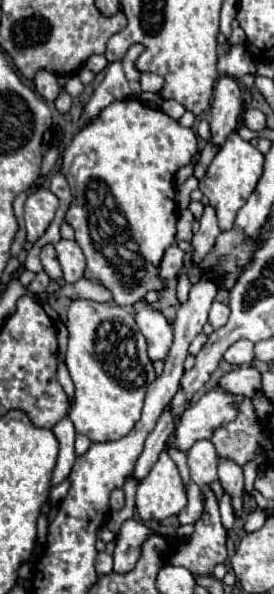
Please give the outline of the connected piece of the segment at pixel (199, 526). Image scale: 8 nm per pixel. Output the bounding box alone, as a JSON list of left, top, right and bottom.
[165,488,227,576]

